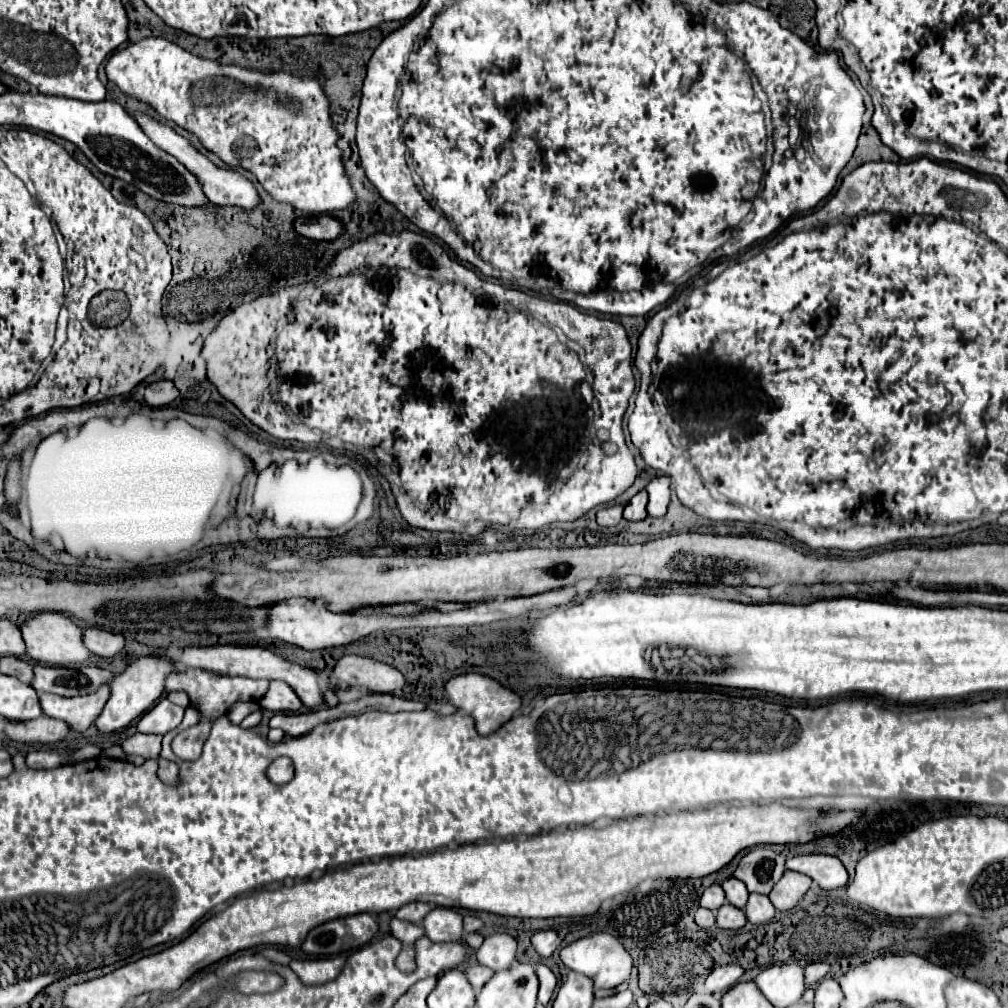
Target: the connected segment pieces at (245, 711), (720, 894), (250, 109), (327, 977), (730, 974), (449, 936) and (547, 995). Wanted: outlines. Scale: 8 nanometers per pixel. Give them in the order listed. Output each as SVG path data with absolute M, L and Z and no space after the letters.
M234 703L230 709L228 709L228 719L232 721L232 723L240 723L246 715L250 715L252 711L256 711L256 709L260 709L256 703Z
M710 885L706 891L704 891L704 895L702 895L702 899L700 899L700 905L702 907L708 907L708 909L718 909L718 907L722 907L726 903L726 897L724 897L724 889L720 887L720 885Z
M148 37L112 53L106 63L106 77L116 83L122 93L156 109L166 121L194 133L224 165L250 171L276 201L290 203L306 213L326 213L346 209L356 199L342 165L342 151L336 147L338 131L330 121L328 99L322 85L312 77L294 77L286 71L262 73L238 65L218 65L216 61L194 57L162 37Z
M346 955L334 957L318 957L316 959L302 959L302 961L292 961L290 967L294 973L308 985L322 985L340 975L344 969Z
M724 965L724 967L714 967L712 973L706 979L706 989L712 993L726 993L732 985L738 983L742 977L744 969L740 965Z
M436 907L424 919L426 937L430 941L460 941L462 937L462 915L454 909Z
M538 965L536 973L538 973L538 979L540 979L538 1001L540 1001L542 1005L548 1005L548 1003L550 1003L550 999L552 999L554 987L556 987L556 977L554 977L554 973L552 973L546 965Z

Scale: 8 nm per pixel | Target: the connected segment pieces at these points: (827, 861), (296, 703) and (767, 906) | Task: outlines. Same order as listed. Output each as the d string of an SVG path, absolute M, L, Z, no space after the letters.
M798 855L786 859L786 869L812 877L822 889L838 889L848 883L848 871L832 855Z
M270 681L270 687L264 693L264 699L258 701L258 705L262 709L274 711L274 713L276 711L292 711L292 713L298 713L304 707L302 701L292 691L292 687L288 687L284 681Z
M750 895L748 903L744 907L744 913L750 923L760 925L760 923L768 923L774 919L776 907L770 903L770 899L766 895Z

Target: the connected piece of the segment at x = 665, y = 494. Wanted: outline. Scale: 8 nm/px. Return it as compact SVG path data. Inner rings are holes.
M656 477L648 483L648 515L650 517L664 517L666 507L670 503L670 477Z

